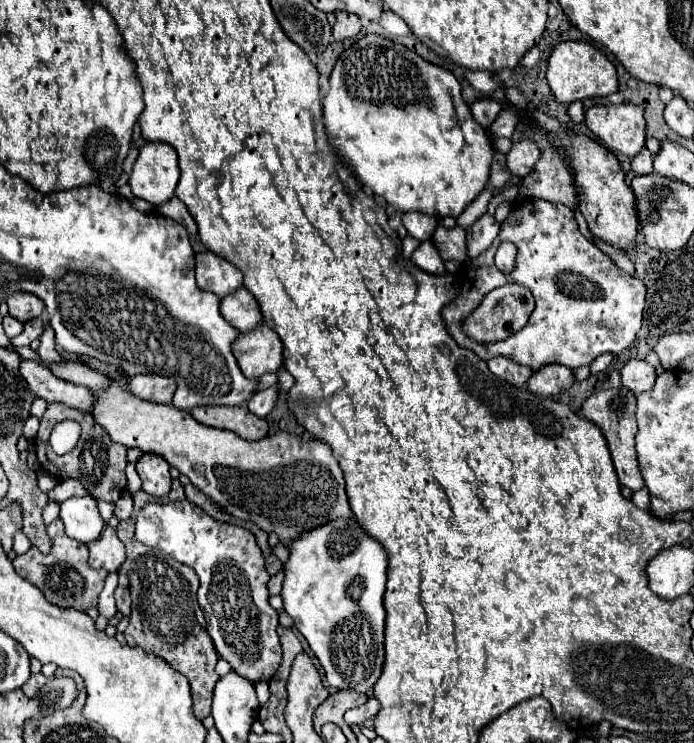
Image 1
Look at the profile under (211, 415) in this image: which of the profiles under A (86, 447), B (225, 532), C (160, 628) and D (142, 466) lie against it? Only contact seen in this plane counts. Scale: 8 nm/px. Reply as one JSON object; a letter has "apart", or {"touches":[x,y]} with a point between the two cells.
{"A":"apart","B":"apart","C":"apart","D":"apart"}

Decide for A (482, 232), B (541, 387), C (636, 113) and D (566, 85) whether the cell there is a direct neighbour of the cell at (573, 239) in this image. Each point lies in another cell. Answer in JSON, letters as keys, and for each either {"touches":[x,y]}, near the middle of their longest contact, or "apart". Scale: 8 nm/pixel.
{"A":{"touches":[489,245]},"B":{"touches":[555,362]},"C":"apart","D":"apart"}

